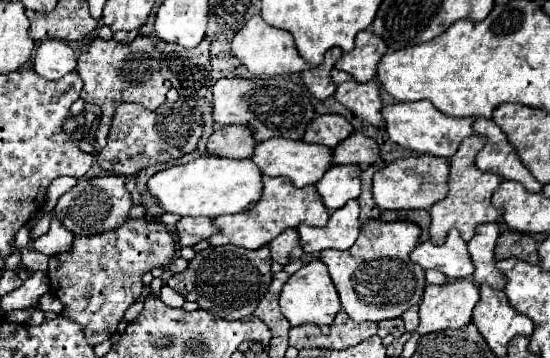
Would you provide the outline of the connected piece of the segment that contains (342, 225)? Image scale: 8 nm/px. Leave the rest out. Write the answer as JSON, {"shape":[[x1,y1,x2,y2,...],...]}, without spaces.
{"shape":[[350,201,344,207,336,209,326,227,300,225,300,241,306,253,316,253,324,249,348,249,354,245,360,233,360,205]]}

